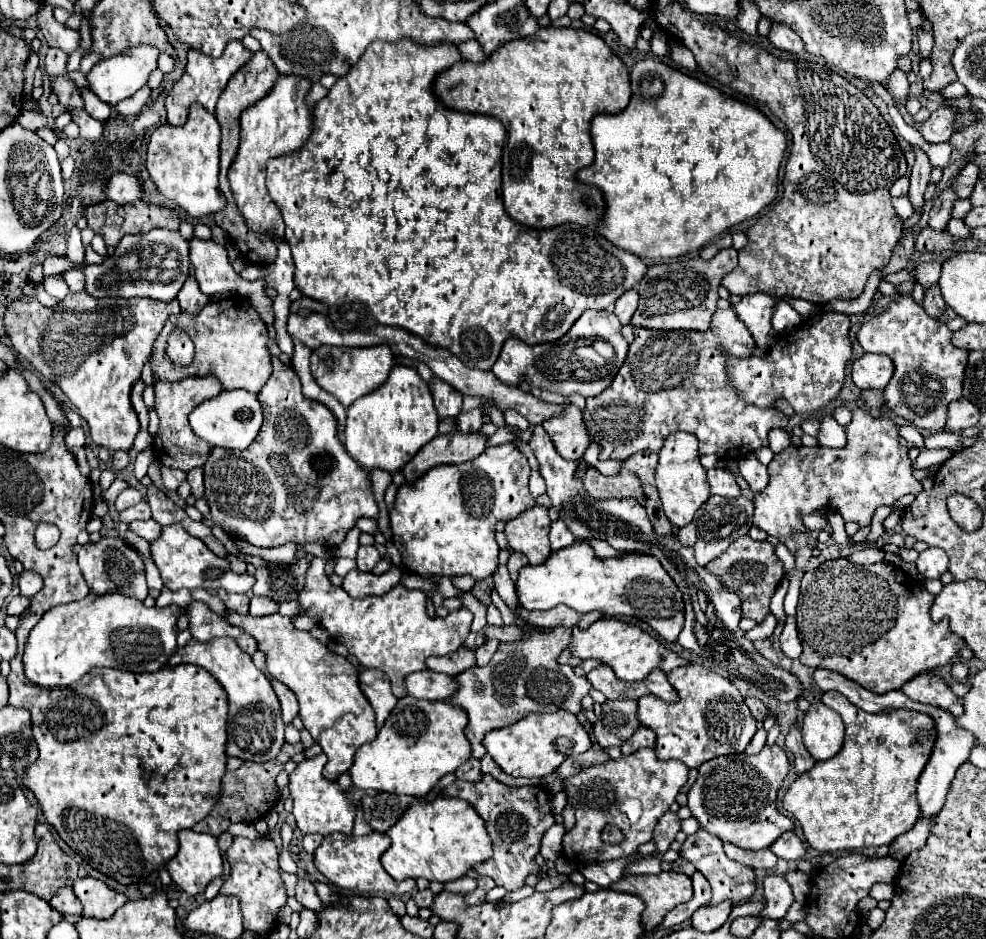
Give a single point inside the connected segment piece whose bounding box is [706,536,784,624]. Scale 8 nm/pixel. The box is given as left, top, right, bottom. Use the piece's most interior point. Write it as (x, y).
(751, 569)

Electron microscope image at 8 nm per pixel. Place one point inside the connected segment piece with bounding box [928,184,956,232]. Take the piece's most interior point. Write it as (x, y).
(940, 214)

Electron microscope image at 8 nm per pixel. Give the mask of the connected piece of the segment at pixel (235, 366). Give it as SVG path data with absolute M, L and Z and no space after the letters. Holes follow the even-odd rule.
M232 298L228 302L210 302L198 316L190 316L180 312L172 316L154 344L154 358L152 358L152 372L154 380L182 380L188 376L216 376L222 382L224 390L244 388L252 394L258 394L266 380L270 378L270 352L266 350L268 332L266 324L258 316L258 312L244 300ZM182 328L196 346L196 354L190 366L178 366L166 358L166 342L172 330Z

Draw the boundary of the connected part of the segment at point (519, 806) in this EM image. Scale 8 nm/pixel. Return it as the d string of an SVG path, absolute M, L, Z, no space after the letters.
M482 774L478 782L456 780L450 786L442 788L438 796L444 798L462 798L484 818L486 830L490 834L494 856L488 862L478 864L474 870L480 876L490 876L496 886L506 890L518 890L524 886L524 878L528 874L538 874L538 864L534 862L544 832L556 824L550 804L550 792L540 786L524 786L524 788L508 788L498 782L492 774Z

